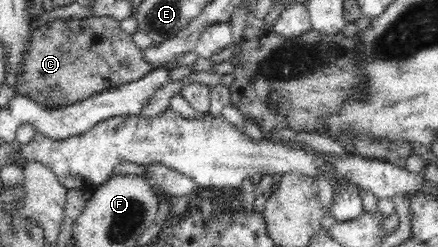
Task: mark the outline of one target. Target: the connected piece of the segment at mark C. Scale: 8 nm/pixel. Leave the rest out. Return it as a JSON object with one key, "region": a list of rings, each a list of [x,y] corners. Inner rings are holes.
{"region":[[[113,17],[49,20],[33,31],[22,59],[23,71],[16,74],[17,92],[49,109],[74,105],[107,89],[137,81],[157,68],[145,60],[144,51]]]}

